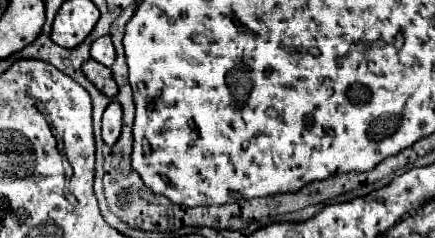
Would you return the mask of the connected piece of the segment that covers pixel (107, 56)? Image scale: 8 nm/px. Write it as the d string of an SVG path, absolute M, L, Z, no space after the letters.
M102 36L102 38L94 40L90 46L90 54L96 62L100 62L104 66L112 66L116 60L116 52L114 52L114 46L110 42L110 36Z

